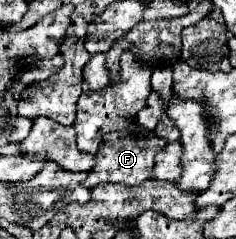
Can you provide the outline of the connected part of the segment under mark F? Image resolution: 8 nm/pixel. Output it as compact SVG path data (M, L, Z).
M142 130L142 134L138 134L138 136L130 134L130 132L110 132L100 142L100 148L96 152L96 164L88 172L88 178L84 180L84 186L86 188L94 188L94 186L98 186L102 182L136 186L136 184L140 184L140 182L144 182L144 180L148 180L152 176L154 156L164 146L166 146L166 140L154 136L154 132L144 132Z

